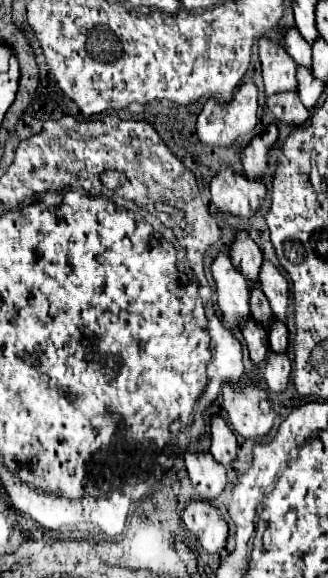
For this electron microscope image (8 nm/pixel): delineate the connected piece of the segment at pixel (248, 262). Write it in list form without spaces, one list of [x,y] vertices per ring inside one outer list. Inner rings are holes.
[[[240,233],[232,245],[230,253],[232,265],[244,275],[248,285],[260,283],[260,267],[262,267],[262,253],[258,245],[248,237],[248,233]]]

